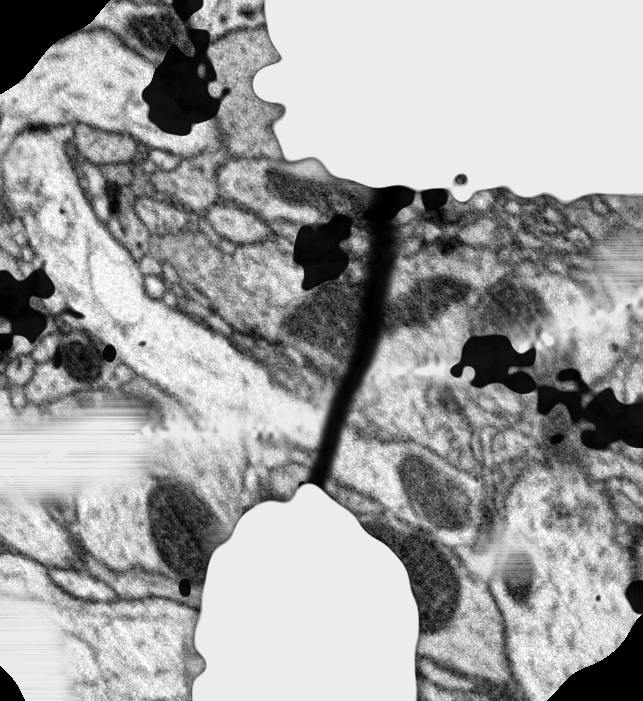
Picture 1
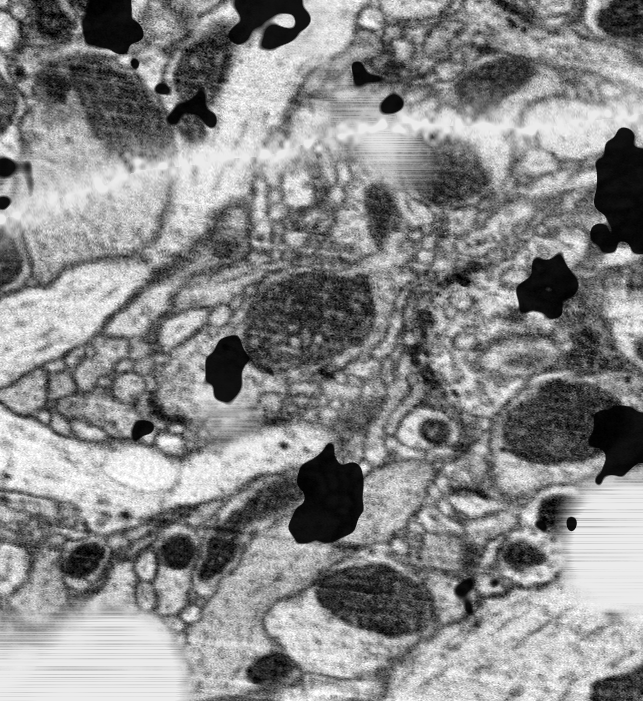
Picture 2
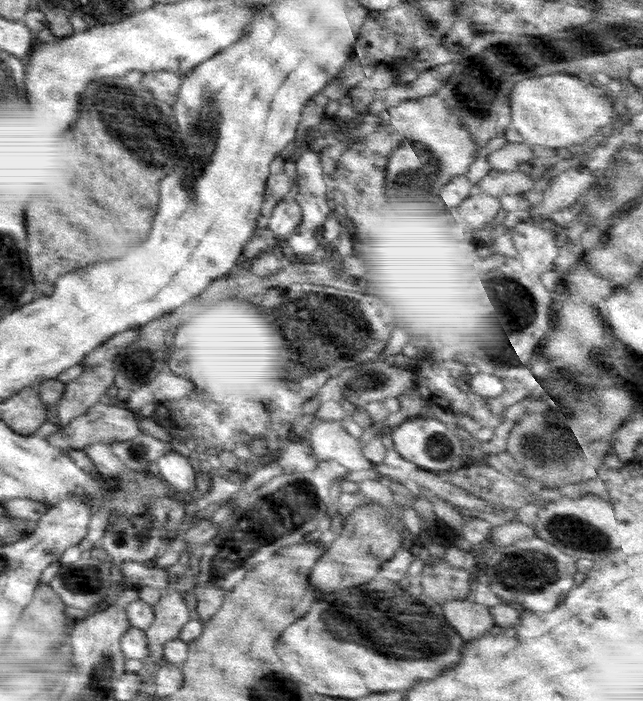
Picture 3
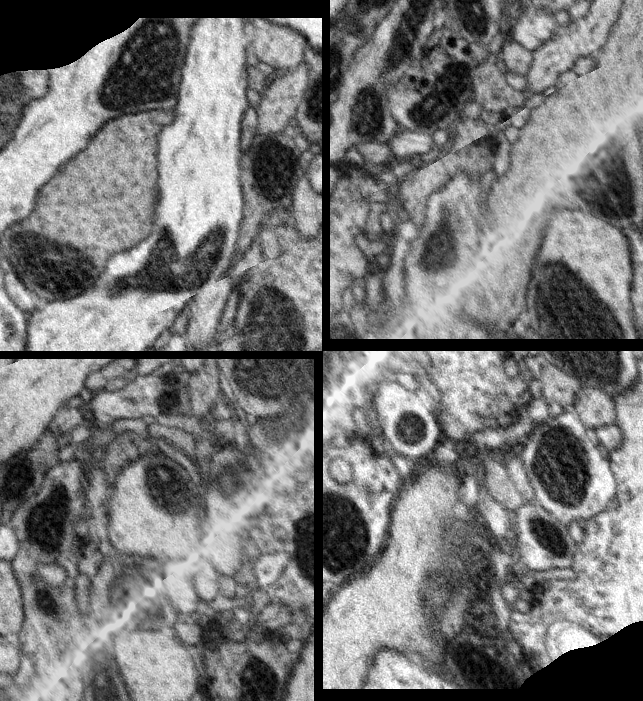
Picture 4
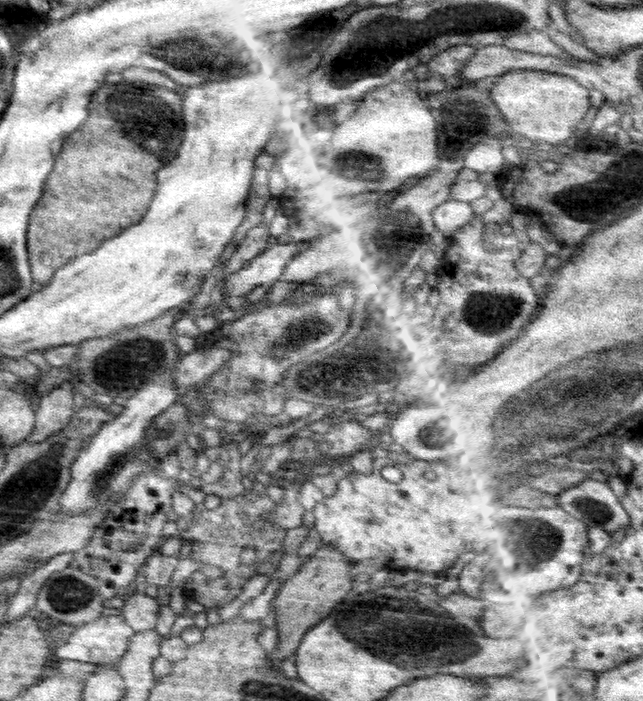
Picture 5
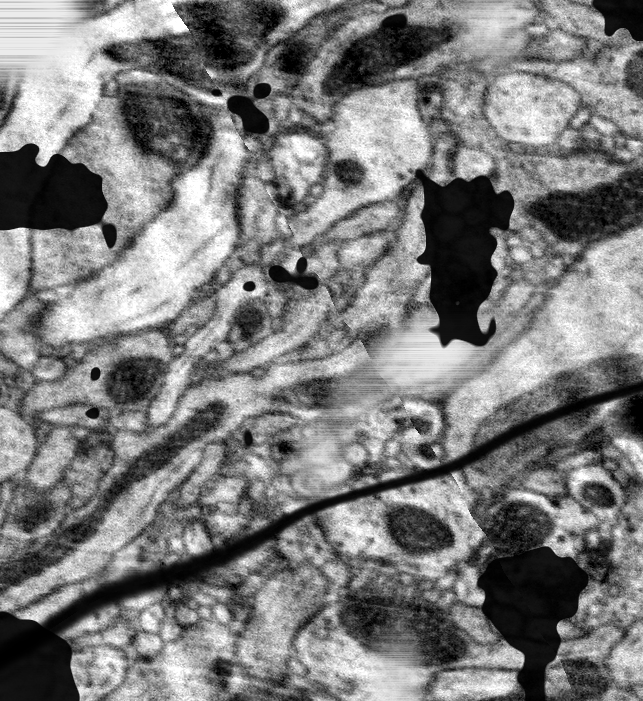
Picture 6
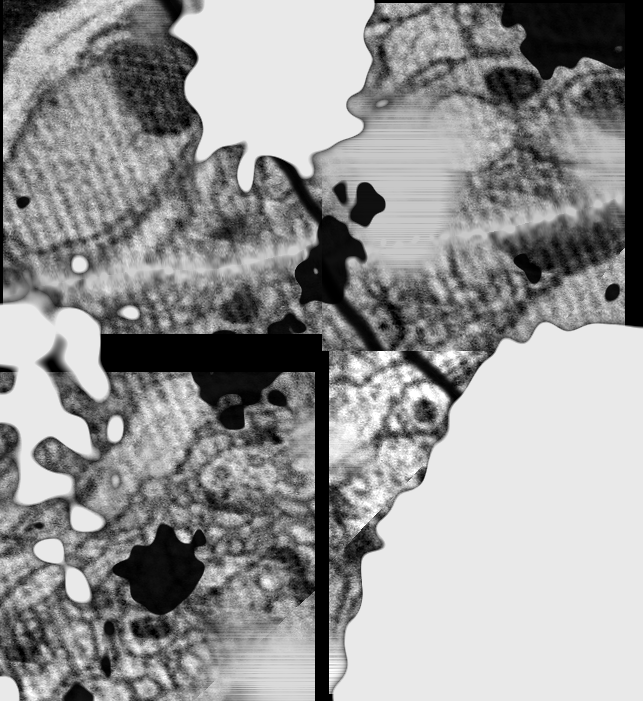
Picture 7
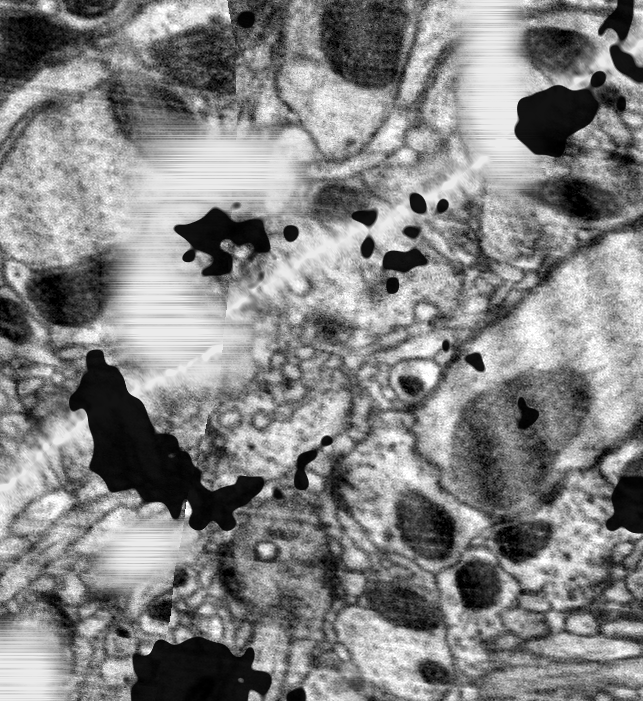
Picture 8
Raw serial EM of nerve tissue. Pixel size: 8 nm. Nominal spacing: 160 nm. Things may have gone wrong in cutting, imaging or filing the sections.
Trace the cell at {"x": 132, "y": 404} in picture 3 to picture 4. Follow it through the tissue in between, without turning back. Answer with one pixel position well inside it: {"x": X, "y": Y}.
{"x": 310, "y": 209}

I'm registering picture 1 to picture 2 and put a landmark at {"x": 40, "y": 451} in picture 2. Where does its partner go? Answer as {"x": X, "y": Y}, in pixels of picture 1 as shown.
{"x": 60, "y": 195}

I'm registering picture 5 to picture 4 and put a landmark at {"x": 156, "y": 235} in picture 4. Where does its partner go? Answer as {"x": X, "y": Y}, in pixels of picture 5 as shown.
{"x": 149, "y": 228}

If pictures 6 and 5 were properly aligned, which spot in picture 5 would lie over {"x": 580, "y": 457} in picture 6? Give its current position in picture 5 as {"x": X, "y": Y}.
{"x": 587, "y": 471}

